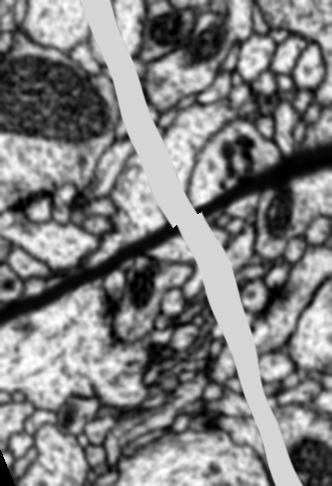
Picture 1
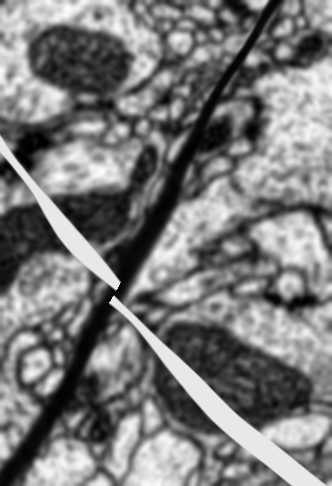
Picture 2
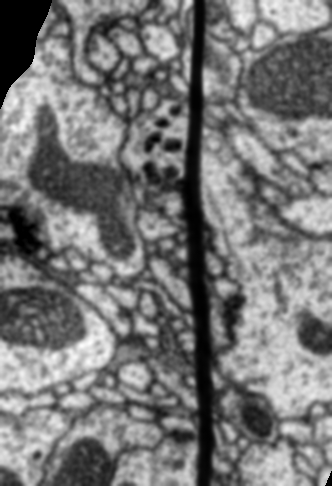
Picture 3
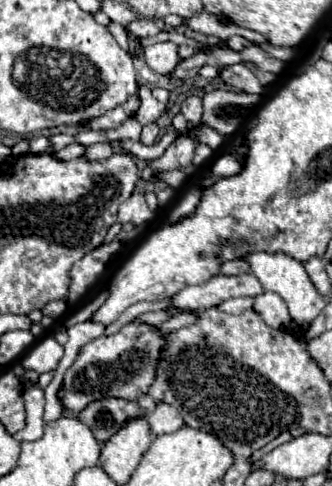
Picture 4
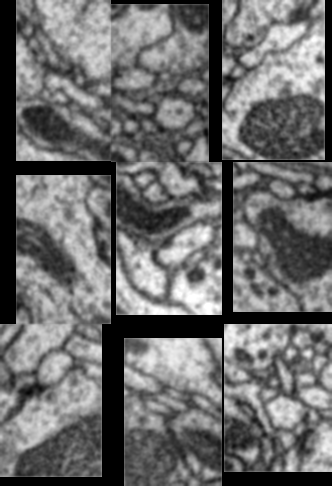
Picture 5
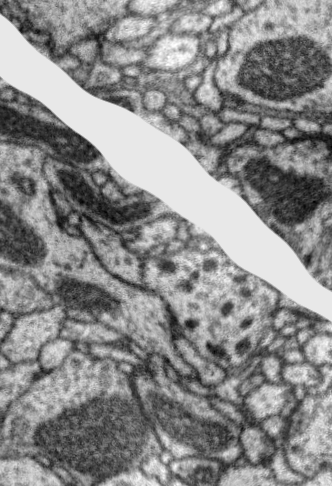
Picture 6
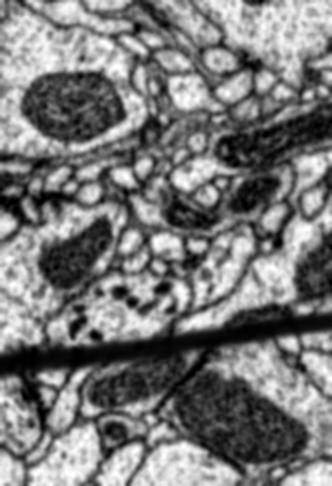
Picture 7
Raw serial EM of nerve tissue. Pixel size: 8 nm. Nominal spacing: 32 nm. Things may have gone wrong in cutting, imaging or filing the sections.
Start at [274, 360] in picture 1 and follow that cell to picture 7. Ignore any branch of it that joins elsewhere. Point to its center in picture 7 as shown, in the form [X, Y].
[186, 94]

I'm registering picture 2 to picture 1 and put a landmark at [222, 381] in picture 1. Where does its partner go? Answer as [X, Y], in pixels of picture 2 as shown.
[206, 43]

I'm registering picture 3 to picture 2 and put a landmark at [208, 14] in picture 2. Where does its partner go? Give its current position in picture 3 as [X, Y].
[154, 415]

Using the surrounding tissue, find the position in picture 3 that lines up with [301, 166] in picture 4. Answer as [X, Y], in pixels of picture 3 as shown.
[287, 319]

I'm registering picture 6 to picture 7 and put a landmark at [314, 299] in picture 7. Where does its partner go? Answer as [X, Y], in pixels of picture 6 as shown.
[31, 268]

